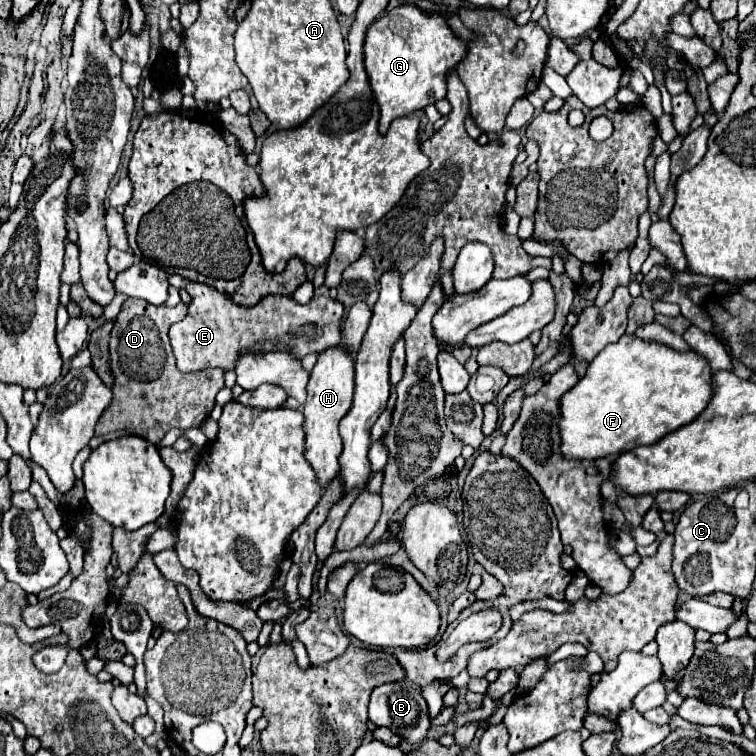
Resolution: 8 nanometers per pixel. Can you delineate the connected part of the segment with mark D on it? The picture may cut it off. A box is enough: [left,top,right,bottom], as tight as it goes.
[95,297,225,443]

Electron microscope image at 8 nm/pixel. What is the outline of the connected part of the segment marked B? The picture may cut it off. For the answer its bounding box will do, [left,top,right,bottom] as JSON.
[369,683,431,745]

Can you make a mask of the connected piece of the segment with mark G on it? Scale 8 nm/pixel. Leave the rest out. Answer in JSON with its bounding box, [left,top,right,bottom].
[365,3,467,135]

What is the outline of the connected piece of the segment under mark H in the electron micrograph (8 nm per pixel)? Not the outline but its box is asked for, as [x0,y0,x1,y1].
[305,343,355,485]

